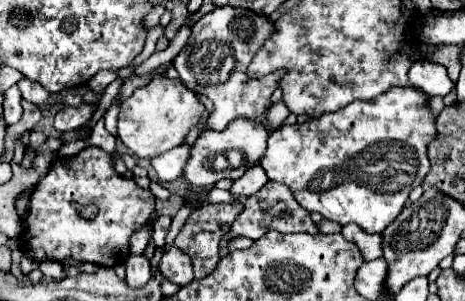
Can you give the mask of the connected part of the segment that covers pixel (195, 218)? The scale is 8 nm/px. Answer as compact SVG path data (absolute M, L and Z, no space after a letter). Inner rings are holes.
M229 202L229 204L205 204L205 206L195 210L189 220L186 221L179 234L174 240L174 244L177 244L183 252L187 252L191 256L191 262L193 262L193 274L197 280L209 276L217 262L219 262L219 250L217 250L217 244L219 244L219 238L221 234L225 234L231 224L235 222L235 216L241 212L241 206L237 206L235 202Z

